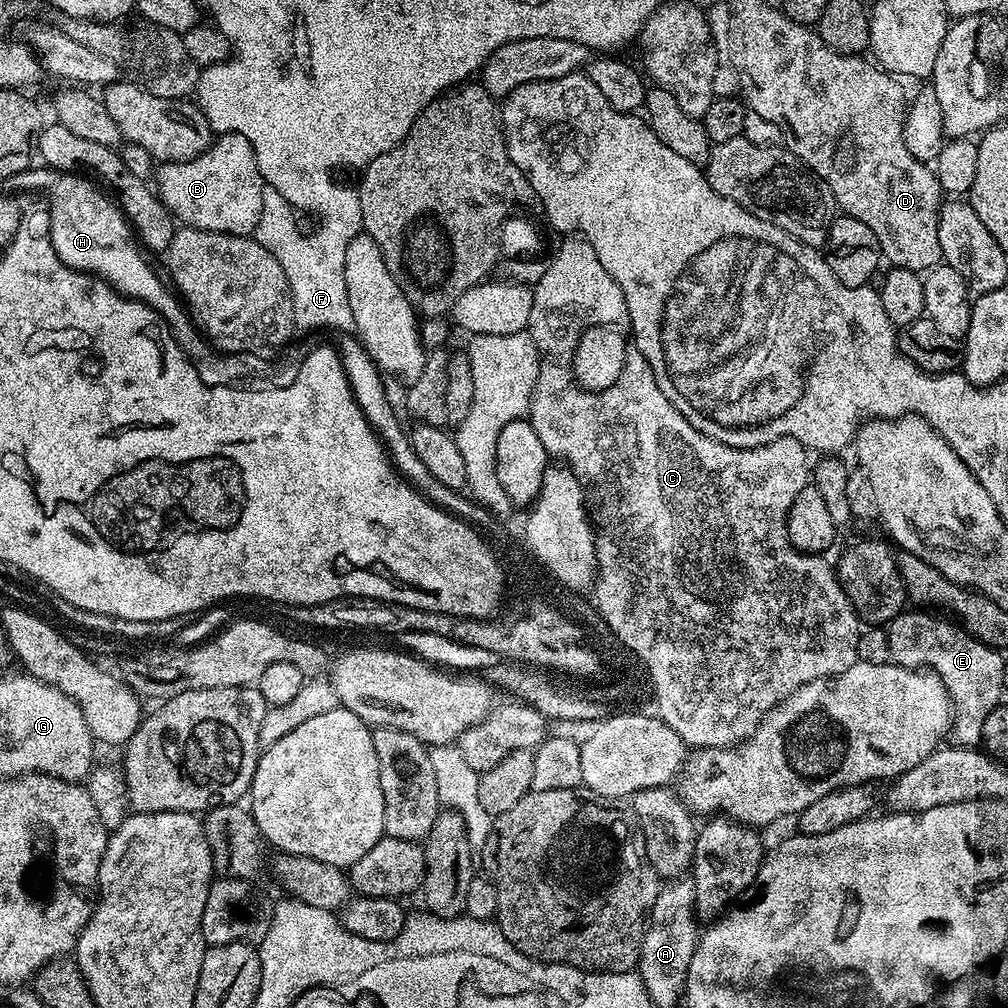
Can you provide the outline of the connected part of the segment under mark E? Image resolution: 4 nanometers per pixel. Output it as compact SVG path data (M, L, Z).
M914 611L918 612L899 612L887 625L891 663L900 664L903 668L927 666L936 672L952 700L951 743L962 748L977 747L984 738L986 718L990 718L992 711L1000 707L1005 699L1005 653L1001 649L991 648L989 644L983 644L955 619L939 611Z

